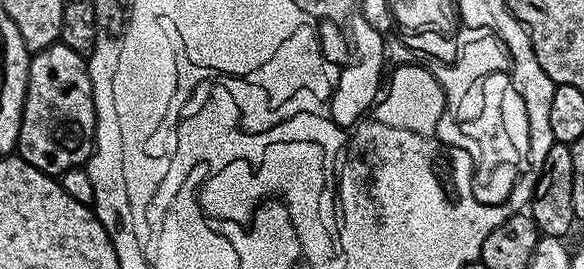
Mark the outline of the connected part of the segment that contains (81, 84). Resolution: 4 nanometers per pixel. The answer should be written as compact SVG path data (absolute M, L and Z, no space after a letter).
M59 43L39 50L28 62L28 86L16 140L18 156L38 171L59 175L81 168L96 144L93 74L83 56Z

